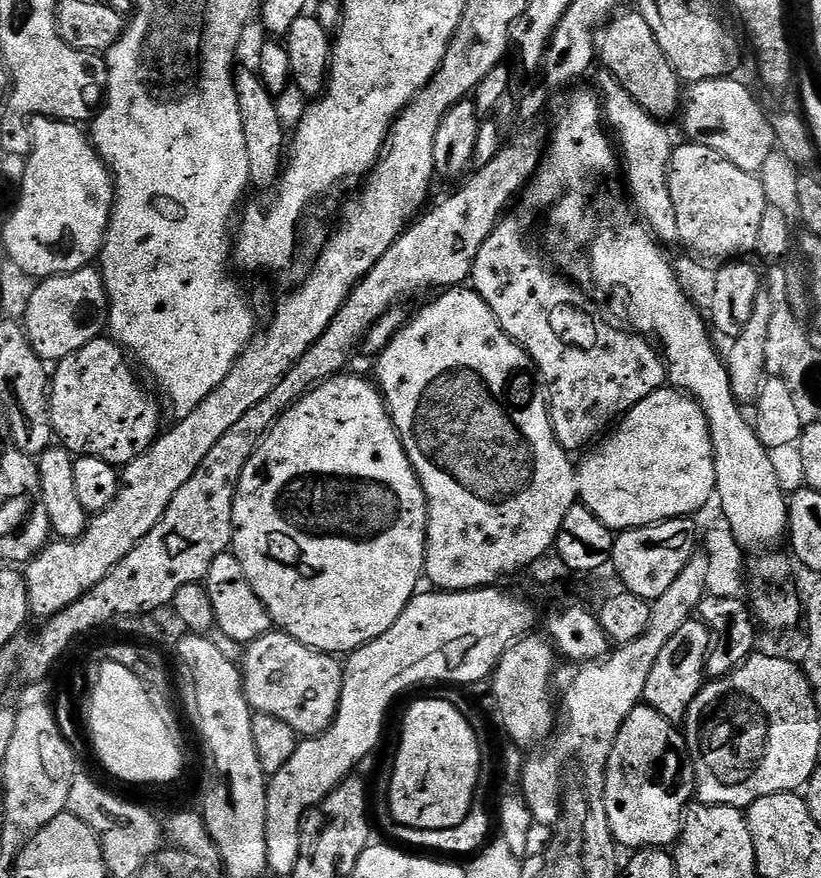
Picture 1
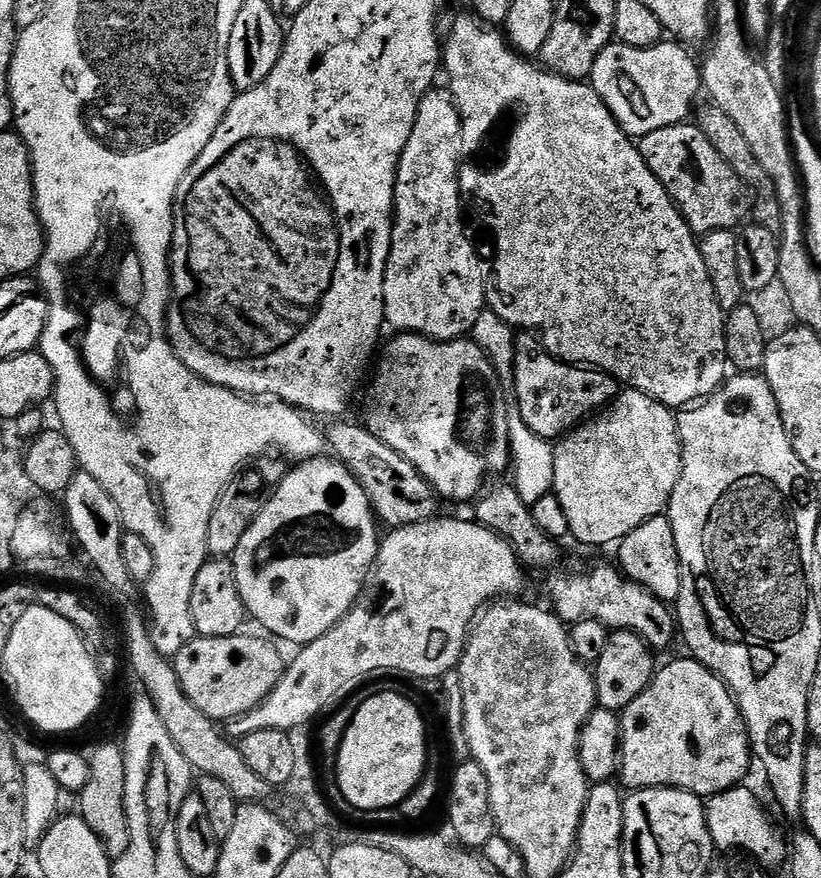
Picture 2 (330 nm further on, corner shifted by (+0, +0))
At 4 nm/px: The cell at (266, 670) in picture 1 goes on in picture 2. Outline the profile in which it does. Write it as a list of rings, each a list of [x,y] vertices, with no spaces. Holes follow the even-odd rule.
[[[244,635],[226,638],[197,636],[175,654],[176,673],[182,690],[186,690],[186,698],[190,698],[190,702],[211,720],[227,722],[257,708],[274,686],[278,686],[284,673],[286,656],[284,660],[271,639],[259,640],[256,636]]]

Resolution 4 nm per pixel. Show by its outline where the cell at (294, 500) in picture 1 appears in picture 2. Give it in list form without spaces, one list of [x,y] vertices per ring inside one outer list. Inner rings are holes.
[[[316,456],[293,468],[296,468],[293,472],[285,471],[280,485],[269,495],[250,530],[242,534],[242,542],[238,542],[238,550],[230,559],[245,613],[251,619],[253,616],[266,631],[273,632],[268,634],[277,641],[289,640],[295,646],[303,646],[322,638],[322,634],[342,622],[345,614],[356,607],[360,591],[364,583],[369,583],[375,569],[382,532],[366,490],[339,460]]]

